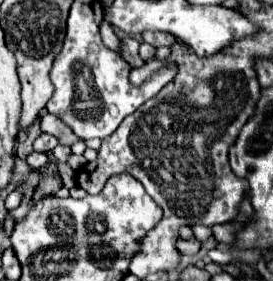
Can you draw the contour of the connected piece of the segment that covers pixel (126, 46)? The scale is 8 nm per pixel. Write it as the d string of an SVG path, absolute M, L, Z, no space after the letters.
M132 37L120 39L120 55L130 63L130 67L140 67L142 65L142 59L138 57L138 45L140 43Z

